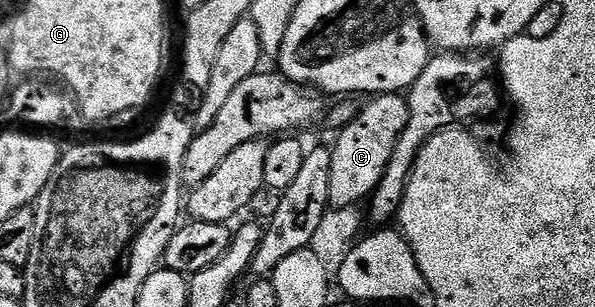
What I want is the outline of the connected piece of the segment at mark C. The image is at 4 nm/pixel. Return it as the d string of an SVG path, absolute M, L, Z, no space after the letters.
M403 94L377 95L369 98L365 107L357 110L354 121L350 125L339 128L336 144L331 144L332 160L330 161L330 193L329 201L333 208L356 207L367 200L375 191L386 173L386 165L390 165L390 157L394 153L394 145L398 145L398 137L402 137L402 129L406 129L408 120L408 100Z

